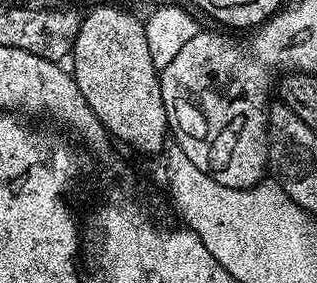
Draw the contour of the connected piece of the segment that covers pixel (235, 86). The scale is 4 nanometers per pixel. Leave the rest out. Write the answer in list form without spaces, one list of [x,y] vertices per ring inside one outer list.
[[[198,30],[189,42],[184,43],[179,54],[165,68],[160,69],[159,75],[161,77],[163,106],[167,110],[167,118],[169,119],[169,131],[172,139],[183,150],[183,154],[187,154],[187,158],[191,158],[191,162],[195,162],[195,166],[199,166],[199,170],[203,170],[203,174],[215,178],[215,182],[219,182],[223,186],[252,188],[253,185],[262,183],[267,176],[267,161],[269,159],[267,143],[267,105],[270,103],[268,70],[255,57],[248,56],[241,48],[236,48],[227,37],[220,36],[217,32]]]

